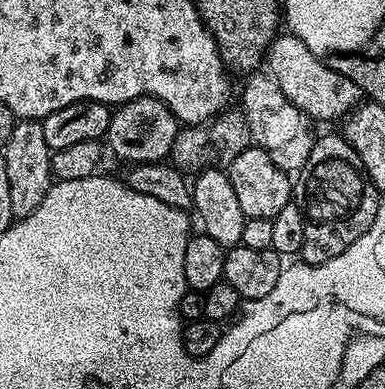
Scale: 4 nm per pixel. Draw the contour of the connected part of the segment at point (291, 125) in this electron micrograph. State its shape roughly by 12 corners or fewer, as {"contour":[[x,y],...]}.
{"contour":[[266,73],[247,76],[251,140],[287,173],[305,165],[313,120]]}

